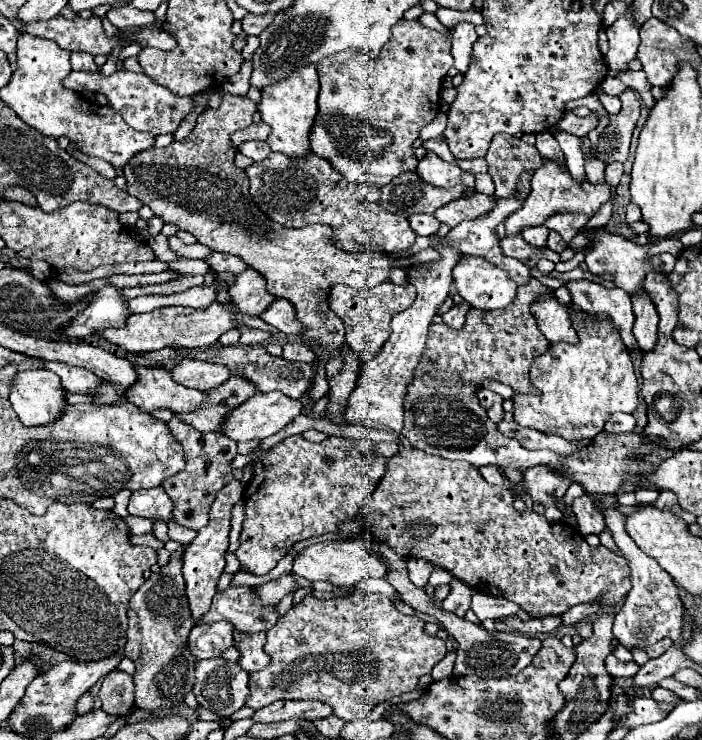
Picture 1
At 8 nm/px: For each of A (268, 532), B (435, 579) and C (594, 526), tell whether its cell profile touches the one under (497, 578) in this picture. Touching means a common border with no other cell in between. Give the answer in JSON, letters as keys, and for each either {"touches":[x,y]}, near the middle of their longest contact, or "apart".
{"A":{"touches":[366,500]},"B":{"touches":[445,570]},"C":{"touches":[579,531]}}

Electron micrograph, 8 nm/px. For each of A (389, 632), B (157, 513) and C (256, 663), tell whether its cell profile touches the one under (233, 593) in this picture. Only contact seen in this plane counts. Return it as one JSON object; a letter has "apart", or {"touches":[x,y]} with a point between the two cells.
{"A":{"touches":[273,625]},"B":"apart","C":{"touches":[248,632]}}

